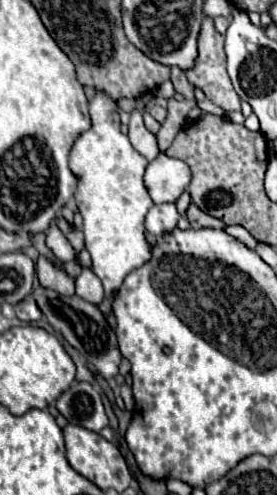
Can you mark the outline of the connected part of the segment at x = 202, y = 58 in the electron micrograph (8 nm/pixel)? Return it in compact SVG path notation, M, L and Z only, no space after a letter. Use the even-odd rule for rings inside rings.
M212 18L202 22L200 42L198 42L198 60L196 66L186 72L190 84L198 86L216 106L230 110L240 110L240 98L232 88L230 76L226 72L224 56L224 36L214 30Z

